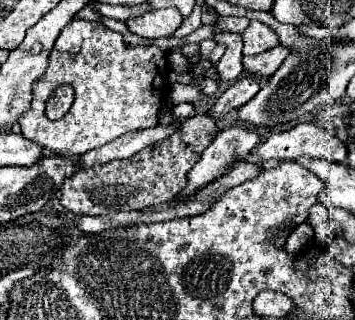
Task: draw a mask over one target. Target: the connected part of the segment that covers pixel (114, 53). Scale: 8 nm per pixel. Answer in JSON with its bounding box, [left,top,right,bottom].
[19,21,167,157]

